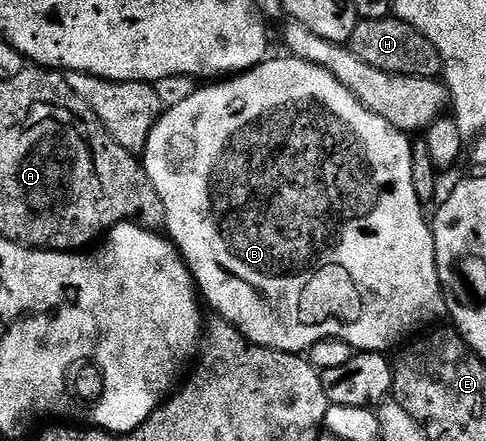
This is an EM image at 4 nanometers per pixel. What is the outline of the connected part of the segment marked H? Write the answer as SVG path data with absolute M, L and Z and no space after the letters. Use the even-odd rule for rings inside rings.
M388 16L381 20L361 20L353 32L349 49L365 64L373 64L381 72L439 78L443 72L443 61L433 44L417 28L405 24L400 18Z

